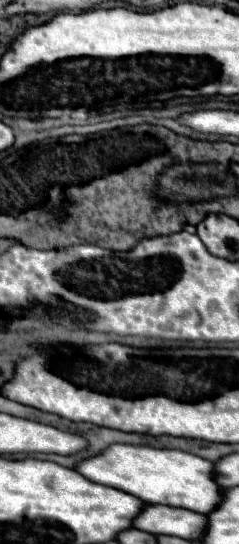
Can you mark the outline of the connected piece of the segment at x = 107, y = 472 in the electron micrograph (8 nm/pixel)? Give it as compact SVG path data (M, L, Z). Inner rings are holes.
M110 444L102 454L92 458L84 458L74 468L90 482L98 482L104 486L118 488L126 494L136 496L138 500L146 498L162 498L162 500L146 500L146 504L166 504L172 502L198 502L198 504L174 504L174 508L186 508L198 514L210 512L220 500L220 486L210 478L212 464L204 458L182 450L160 450L152 446L132 446L132 444Z

